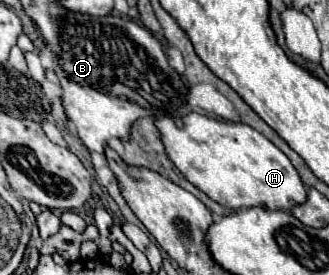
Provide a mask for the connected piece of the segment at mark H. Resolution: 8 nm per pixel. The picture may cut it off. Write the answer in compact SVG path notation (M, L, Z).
M187 113L181 117L181 125L173 117L155 119L155 127L161 133L165 155L179 169L179 173L209 199L231 207L269 207L269 211L291 209L291 203L299 205L307 197L295 167L265 135L253 127L237 121L223 121L199 113Z

